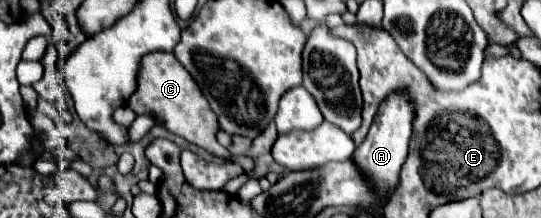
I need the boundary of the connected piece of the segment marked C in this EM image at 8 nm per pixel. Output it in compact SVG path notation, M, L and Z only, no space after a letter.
M148 53L142 59L142 69L138 75L138 87L128 99L128 107L136 115L154 115L158 123L162 123L170 133L206 149L214 157L226 159L228 151L218 143L216 133L220 131L220 123L216 121L216 113L212 113L206 97L200 87L192 79L192 75L180 65L174 53Z

